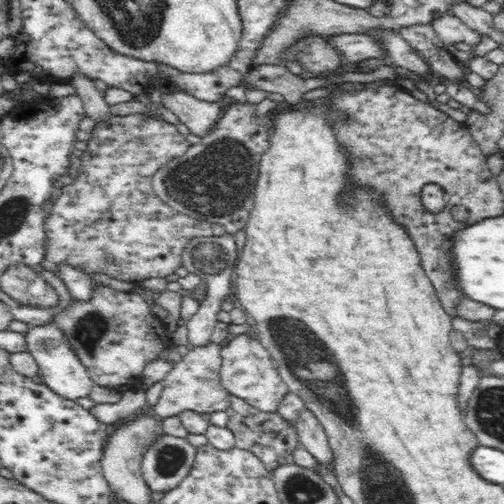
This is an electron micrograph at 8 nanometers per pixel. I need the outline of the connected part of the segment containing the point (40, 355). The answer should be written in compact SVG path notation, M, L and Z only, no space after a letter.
M42 323L38 326L29 326L24 333L27 340L27 352L34 358L38 366L38 374L43 379L42 384L50 387L54 393L63 399L76 400L88 397L95 382L88 375L86 367L72 351L66 335L62 335L56 323Z

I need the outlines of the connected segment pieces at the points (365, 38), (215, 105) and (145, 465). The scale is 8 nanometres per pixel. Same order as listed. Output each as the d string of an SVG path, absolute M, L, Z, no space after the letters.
M368 33L332 35L326 37L326 41L332 43L332 47L342 54L342 61L346 64L358 63L367 58L386 57L382 43Z
M184 90L167 92L162 96L164 106L170 109L185 124L191 134L204 137L221 118L220 102L207 102L196 99Z
M164 434L144 452L141 470L145 484L152 492L168 492L188 476L197 448L186 438Z

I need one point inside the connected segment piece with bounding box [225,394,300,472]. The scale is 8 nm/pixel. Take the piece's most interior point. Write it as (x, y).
(267, 435)

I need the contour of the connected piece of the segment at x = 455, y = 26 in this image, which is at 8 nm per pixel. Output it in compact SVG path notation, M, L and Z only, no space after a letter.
M450 13L434 16L431 25L444 44L453 45L461 42L474 48L480 42L481 34L479 32L472 30L462 20Z

